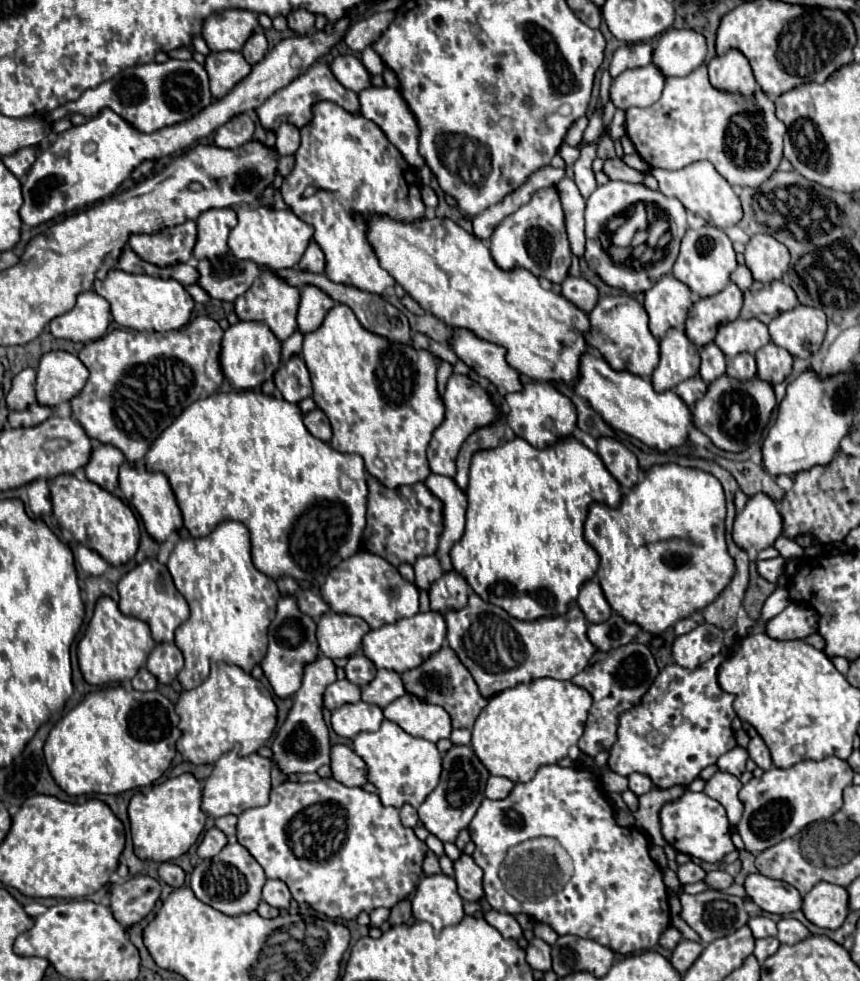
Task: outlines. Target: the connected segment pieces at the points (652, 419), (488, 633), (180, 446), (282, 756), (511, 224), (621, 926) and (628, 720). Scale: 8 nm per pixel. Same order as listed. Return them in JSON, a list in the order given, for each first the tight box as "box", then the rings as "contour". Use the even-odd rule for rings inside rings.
[{"box":[572,352,692,450],"contour":[[[584,352],[580,356],[578,378],[572,384],[572,390],[576,396],[586,398],[610,428],[622,430],[656,450],[668,450],[684,444],[688,430],[692,428],[690,408],[678,398],[678,394],[672,390],[656,392],[650,380],[638,378],[626,370],[614,372],[598,352]]]},{"box":[444,594,596,698],"contour":[[[470,594],[468,606],[464,610],[448,610],[444,618],[448,626],[446,638],[450,648],[470,670],[486,698],[536,678],[548,676],[556,680],[570,680],[574,674],[586,668],[588,660],[596,652],[594,644],[586,636],[586,616],[576,604],[564,616],[522,622],[508,616],[502,608],[482,602],[476,594]]]},{"box":[146,390,368,580],"contour":[[[244,390],[244,392],[228,392],[228,394],[218,392],[218,394],[212,394],[212,396],[204,398],[204,400],[196,400],[150,446],[150,450],[146,454],[146,470],[166,474],[166,478],[168,478],[168,482],[172,486],[172,492],[174,492],[174,496],[178,500],[178,506],[182,510],[184,528],[190,532],[192,538],[208,536],[226,518],[240,520],[242,524],[246,524],[246,528],[250,530],[252,564],[262,574],[266,574],[270,578],[290,576],[294,580],[322,580],[326,576],[326,570],[332,570],[334,566],[338,566],[338,562],[342,562],[342,558],[350,558],[350,554],[356,552],[356,542],[358,542],[358,548],[360,548],[362,532],[364,532],[364,526],[366,526],[366,494],[368,494],[368,490],[366,490],[366,468],[364,468],[362,456],[336,452],[326,442],[314,438],[306,430],[306,426],[302,422],[300,408],[296,404],[290,404],[290,402],[282,400],[282,398],[266,396],[266,394],[254,392],[254,390]],[[342,476],[346,476],[350,480],[350,488],[342,486]]]},{"box":[270,656,336,774],"contour":[[[318,656],[316,662],[306,666],[304,680],[300,690],[294,694],[294,704],[280,726],[270,750],[272,762],[278,766],[282,774],[300,774],[300,772],[316,772],[320,766],[330,764],[330,734],[322,716],[322,694],[328,684],[336,680],[336,666],[330,658]]]},{"box":[490,190,572,282],"contour":[[[540,190],[532,196],[532,200],[510,214],[492,234],[490,238],[490,252],[498,268],[512,270],[512,268],[526,268],[534,276],[544,276],[550,282],[562,282],[566,278],[568,268],[572,264],[572,252],[568,246],[566,230],[564,230],[564,216],[562,206],[556,190]]]},{"box":[468,764,670,954],"contour":[[[558,764],[538,768],[536,776],[528,784],[516,784],[508,798],[488,800],[484,798],[476,816],[468,826],[470,838],[474,842],[474,862],[484,870],[484,890],[490,906],[504,914],[528,914],[536,922],[548,924],[556,934],[574,934],[580,938],[596,940],[598,944],[610,948],[616,954],[640,954],[654,950],[658,946],[660,934],[670,926],[670,908],[666,902],[666,886],[660,870],[654,866],[648,854],[648,838],[634,826],[622,828],[614,820],[614,810],[600,790],[596,790],[596,778],[590,772],[578,768],[562,768]],[[550,836],[560,842],[560,846],[570,854],[574,862],[574,876],[566,886],[542,900],[516,900],[506,892],[504,884],[498,878],[502,860],[506,858],[508,848],[540,838]]]},{"box":[608,648,736,788],"contour":[[[732,648],[726,652],[720,652],[712,660],[704,664],[704,668],[694,668],[686,670],[678,664],[666,666],[658,678],[654,680],[654,686],[644,694],[642,702],[638,706],[632,706],[626,714],[620,718],[620,728],[618,728],[618,740],[610,748],[608,756],[608,768],[620,776],[630,776],[632,772],[644,774],[652,780],[654,786],[658,788],[670,788],[674,784],[690,784],[694,778],[698,778],[700,770],[716,764],[716,760],[732,750],[736,746],[734,734],[732,734],[732,720],[736,716],[732,702],[734,696],[724,692],[718,684],[718,666],[732,654]]]}]

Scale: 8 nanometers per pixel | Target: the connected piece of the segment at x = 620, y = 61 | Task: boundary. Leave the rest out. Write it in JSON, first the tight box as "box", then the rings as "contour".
{"box":[610,42,652,78],"contour":[[[646,42],[636,44],[624,44],[614,52],[614,60],[610,64],[610,76],[616,78],[620,72],[628,68],[640,68],[648,66],[652,62],[652,46]]]}

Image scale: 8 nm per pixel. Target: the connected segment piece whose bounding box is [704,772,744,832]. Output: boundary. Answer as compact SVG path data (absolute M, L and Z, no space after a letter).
M716 772L710 780L706 780L706 786L704 786L704 794L714 798L716 802L720 802L726 808L730 832L736 830L740 816L744 812L744 804L738 798L740 788L742 788L742 782L736 776L726 774L726 772Z

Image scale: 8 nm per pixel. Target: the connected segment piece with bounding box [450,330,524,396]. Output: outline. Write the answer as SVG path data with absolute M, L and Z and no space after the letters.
M454 330L452 350L478 376L488 378L502 396L522 390L520 372L506 362L506 348L484 342L470 330Z

